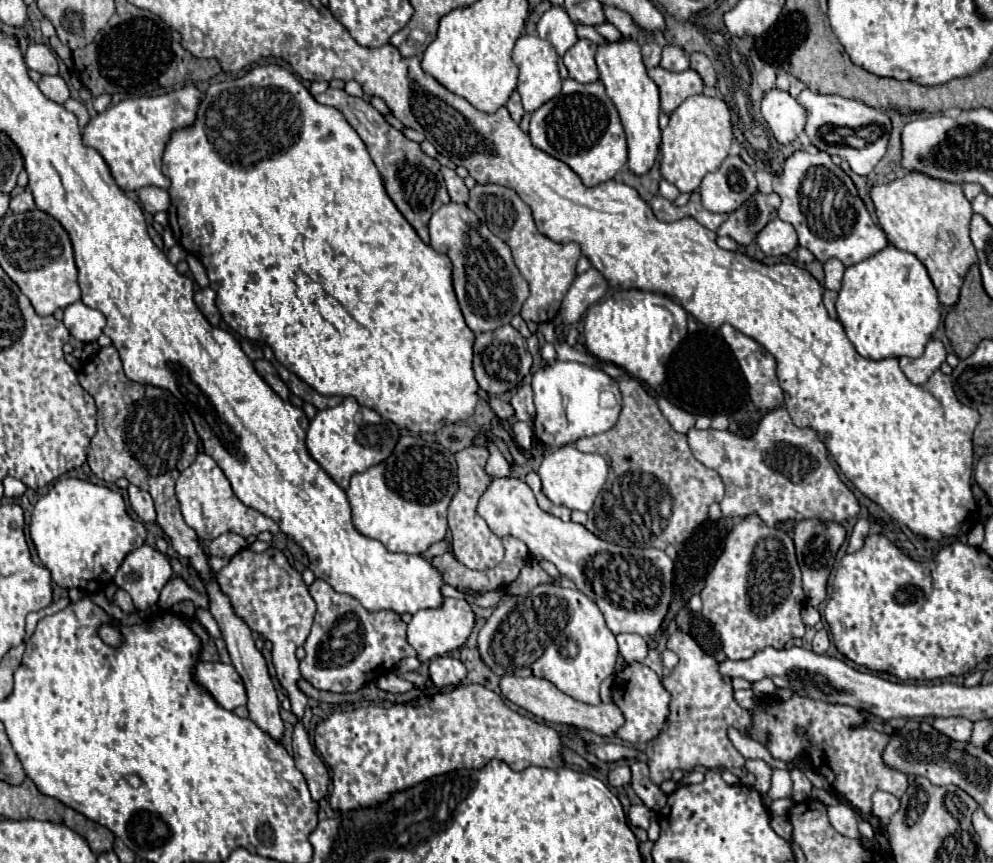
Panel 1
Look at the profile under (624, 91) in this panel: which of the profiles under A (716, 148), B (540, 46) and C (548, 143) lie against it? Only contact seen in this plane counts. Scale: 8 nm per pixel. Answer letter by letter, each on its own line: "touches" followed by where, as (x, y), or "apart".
A: touches (659, 145)
B: apart
C: touches (619, 118)

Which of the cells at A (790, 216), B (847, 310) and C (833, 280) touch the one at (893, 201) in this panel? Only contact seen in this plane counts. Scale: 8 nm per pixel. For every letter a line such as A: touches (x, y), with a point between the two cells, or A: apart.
A: touches (884, 231)
B: touches (923, 264)
C: apart

